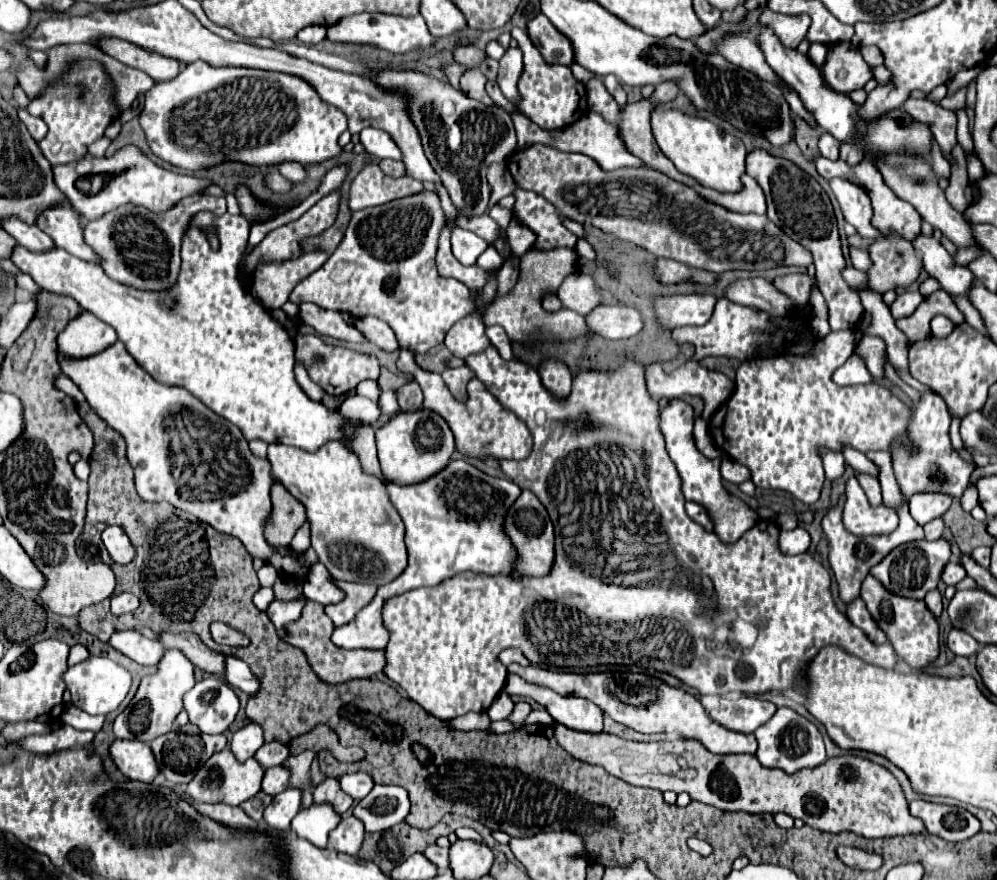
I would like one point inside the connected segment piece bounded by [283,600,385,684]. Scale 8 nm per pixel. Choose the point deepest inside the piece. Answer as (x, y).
(312, 632)

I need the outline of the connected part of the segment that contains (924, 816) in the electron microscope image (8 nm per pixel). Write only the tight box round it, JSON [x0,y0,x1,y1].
[909,800,981,842]

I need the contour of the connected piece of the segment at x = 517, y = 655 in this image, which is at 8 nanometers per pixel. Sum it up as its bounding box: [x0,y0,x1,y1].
[499,648,529,666]

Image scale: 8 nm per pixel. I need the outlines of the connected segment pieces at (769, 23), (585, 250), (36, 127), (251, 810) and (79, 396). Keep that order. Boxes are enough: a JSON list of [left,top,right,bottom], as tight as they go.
[[759,8,811,48],[575,238,596,260],[17,108,47,142],[241,792,273,822],[55,374,85,402]]

